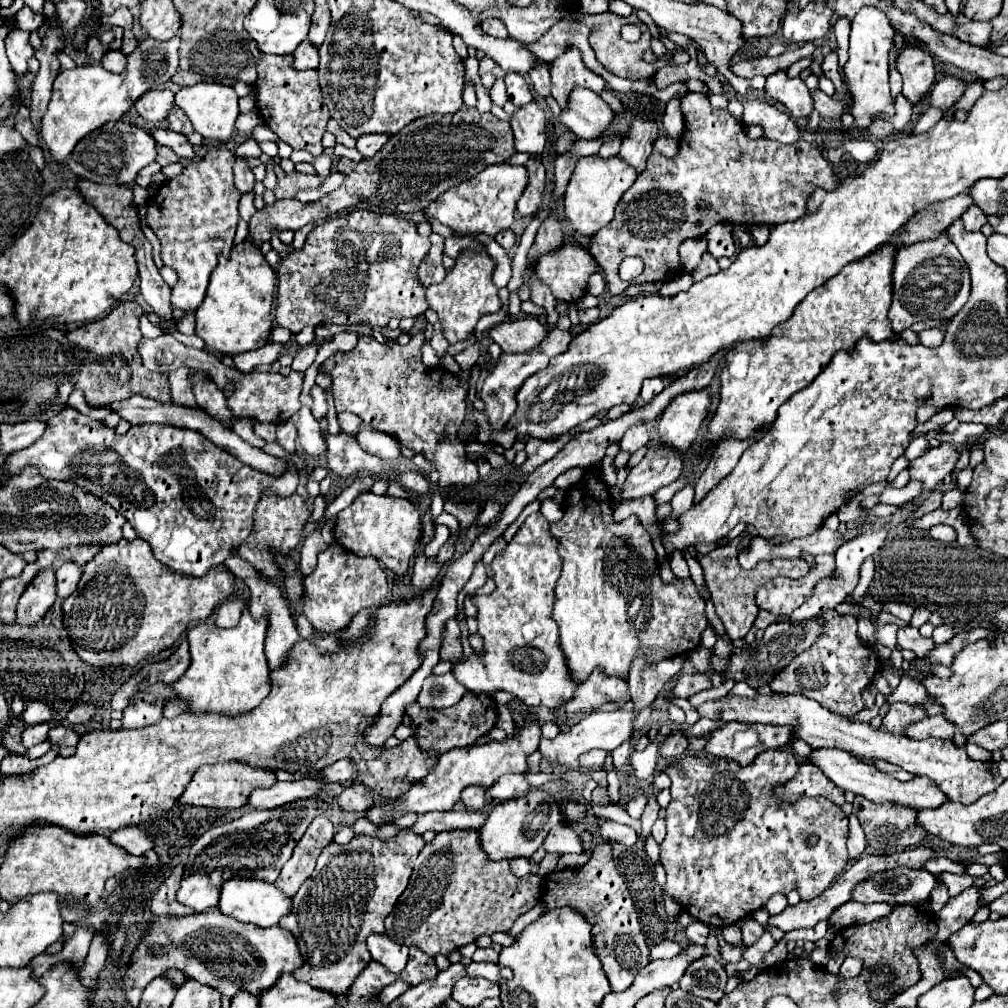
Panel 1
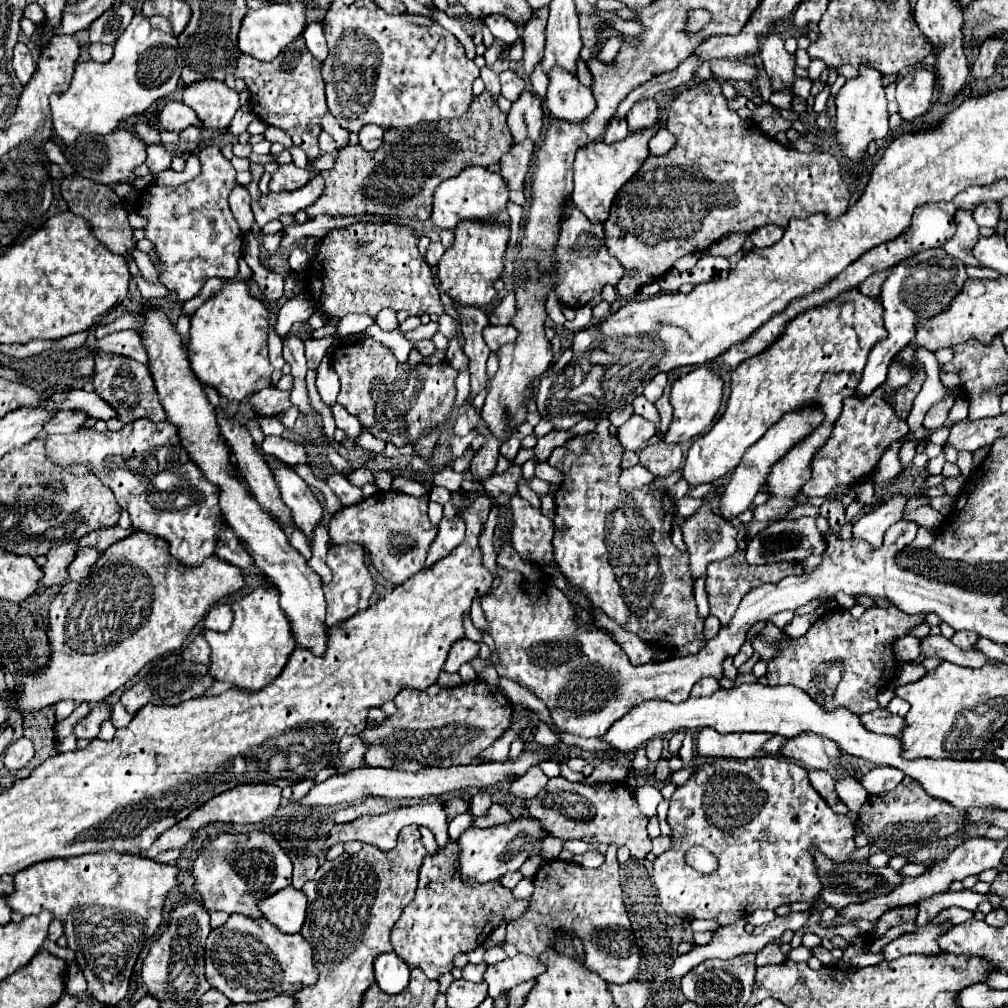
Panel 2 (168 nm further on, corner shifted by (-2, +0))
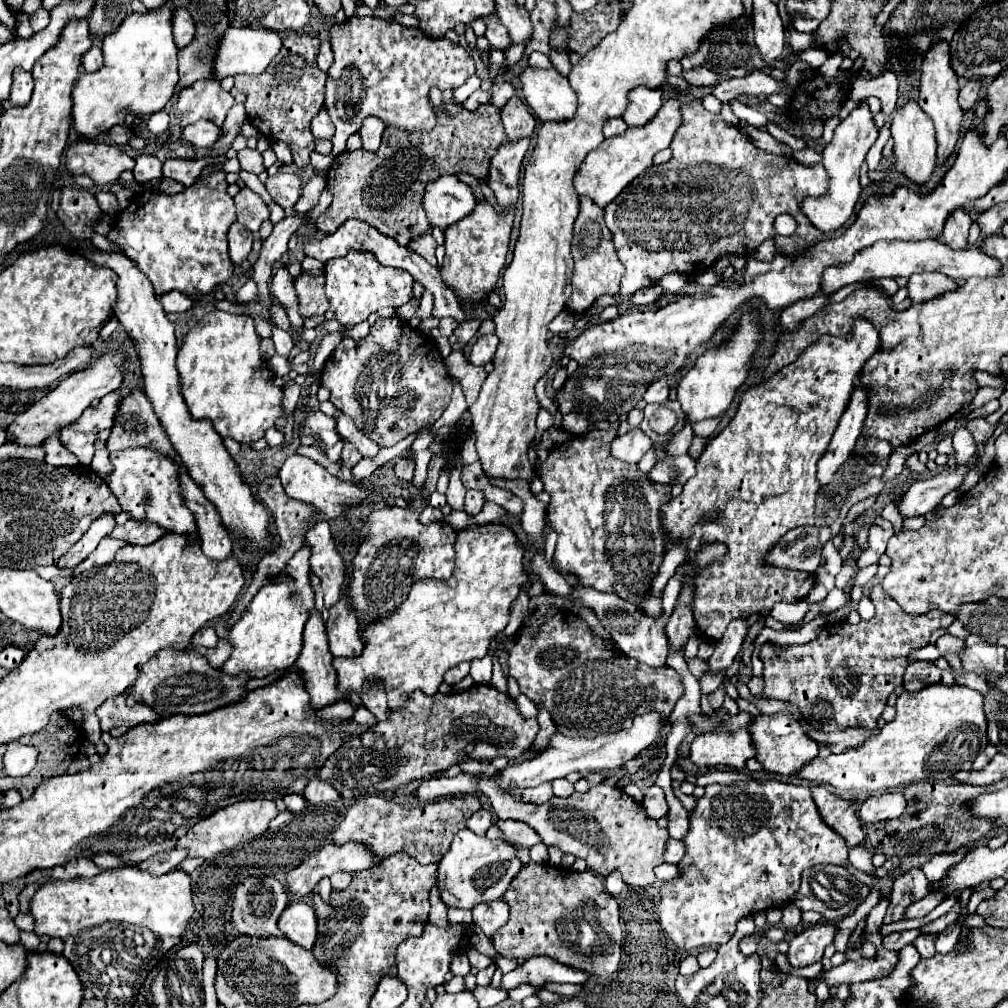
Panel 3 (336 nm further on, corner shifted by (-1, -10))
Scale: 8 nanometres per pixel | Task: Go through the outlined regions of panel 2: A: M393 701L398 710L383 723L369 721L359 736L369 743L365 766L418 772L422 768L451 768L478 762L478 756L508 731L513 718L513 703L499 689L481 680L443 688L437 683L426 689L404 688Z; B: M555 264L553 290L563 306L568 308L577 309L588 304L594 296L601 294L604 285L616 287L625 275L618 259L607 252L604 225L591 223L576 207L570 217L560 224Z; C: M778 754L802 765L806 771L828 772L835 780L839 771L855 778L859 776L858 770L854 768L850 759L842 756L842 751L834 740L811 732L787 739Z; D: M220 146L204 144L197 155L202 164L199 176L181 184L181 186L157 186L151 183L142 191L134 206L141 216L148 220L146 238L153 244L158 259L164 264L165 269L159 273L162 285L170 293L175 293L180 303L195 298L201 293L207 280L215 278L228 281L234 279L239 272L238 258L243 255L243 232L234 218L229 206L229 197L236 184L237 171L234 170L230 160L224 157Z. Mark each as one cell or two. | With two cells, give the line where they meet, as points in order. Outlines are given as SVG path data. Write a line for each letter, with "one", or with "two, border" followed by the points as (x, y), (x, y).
A: one
B: one
C: one
D: one

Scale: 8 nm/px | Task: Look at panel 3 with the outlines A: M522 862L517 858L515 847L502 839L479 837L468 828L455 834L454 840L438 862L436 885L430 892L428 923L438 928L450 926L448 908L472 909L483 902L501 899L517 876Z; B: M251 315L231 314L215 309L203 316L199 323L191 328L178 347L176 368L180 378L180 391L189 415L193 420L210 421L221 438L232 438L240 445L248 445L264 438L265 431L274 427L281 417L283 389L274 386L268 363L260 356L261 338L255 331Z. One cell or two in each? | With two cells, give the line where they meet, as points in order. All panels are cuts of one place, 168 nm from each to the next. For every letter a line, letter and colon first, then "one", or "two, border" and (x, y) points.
A: two, border (437, 884), (437, 898), (447, 909)
B: one

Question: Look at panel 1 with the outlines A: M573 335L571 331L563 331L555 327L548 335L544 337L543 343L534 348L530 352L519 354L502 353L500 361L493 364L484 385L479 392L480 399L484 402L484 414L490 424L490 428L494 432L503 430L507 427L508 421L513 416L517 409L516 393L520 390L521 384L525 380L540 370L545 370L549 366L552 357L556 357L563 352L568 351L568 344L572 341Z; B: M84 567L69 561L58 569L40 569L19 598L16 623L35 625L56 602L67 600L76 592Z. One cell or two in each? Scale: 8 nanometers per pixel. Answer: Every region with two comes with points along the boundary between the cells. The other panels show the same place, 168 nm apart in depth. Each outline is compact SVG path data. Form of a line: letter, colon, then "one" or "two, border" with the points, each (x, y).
A: one
B: two, border (56, 569), (54, 573), (57, 601)

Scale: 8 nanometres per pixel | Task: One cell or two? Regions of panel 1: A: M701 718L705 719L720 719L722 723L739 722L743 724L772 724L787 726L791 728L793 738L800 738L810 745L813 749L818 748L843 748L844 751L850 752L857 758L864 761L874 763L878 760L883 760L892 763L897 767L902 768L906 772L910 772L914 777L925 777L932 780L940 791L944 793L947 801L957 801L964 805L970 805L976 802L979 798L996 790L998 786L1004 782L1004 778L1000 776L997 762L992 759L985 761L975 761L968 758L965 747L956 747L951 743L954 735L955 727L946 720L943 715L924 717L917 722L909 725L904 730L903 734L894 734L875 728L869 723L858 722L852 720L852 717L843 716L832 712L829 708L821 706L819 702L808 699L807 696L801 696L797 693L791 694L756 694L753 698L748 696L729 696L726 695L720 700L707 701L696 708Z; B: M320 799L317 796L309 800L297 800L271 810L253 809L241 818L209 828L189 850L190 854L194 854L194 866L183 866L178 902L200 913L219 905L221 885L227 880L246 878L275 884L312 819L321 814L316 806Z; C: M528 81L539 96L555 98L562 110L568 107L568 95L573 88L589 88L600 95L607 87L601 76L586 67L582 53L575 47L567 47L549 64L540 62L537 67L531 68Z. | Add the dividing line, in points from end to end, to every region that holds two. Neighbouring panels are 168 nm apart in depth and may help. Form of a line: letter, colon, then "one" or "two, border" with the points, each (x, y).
A: two, border (902, 734), (915, 739), (940, 737), (943, 739), (947, 738), (950, 741)
B: one
C: two, border (548, 64), (550, 79), (551, 94)

